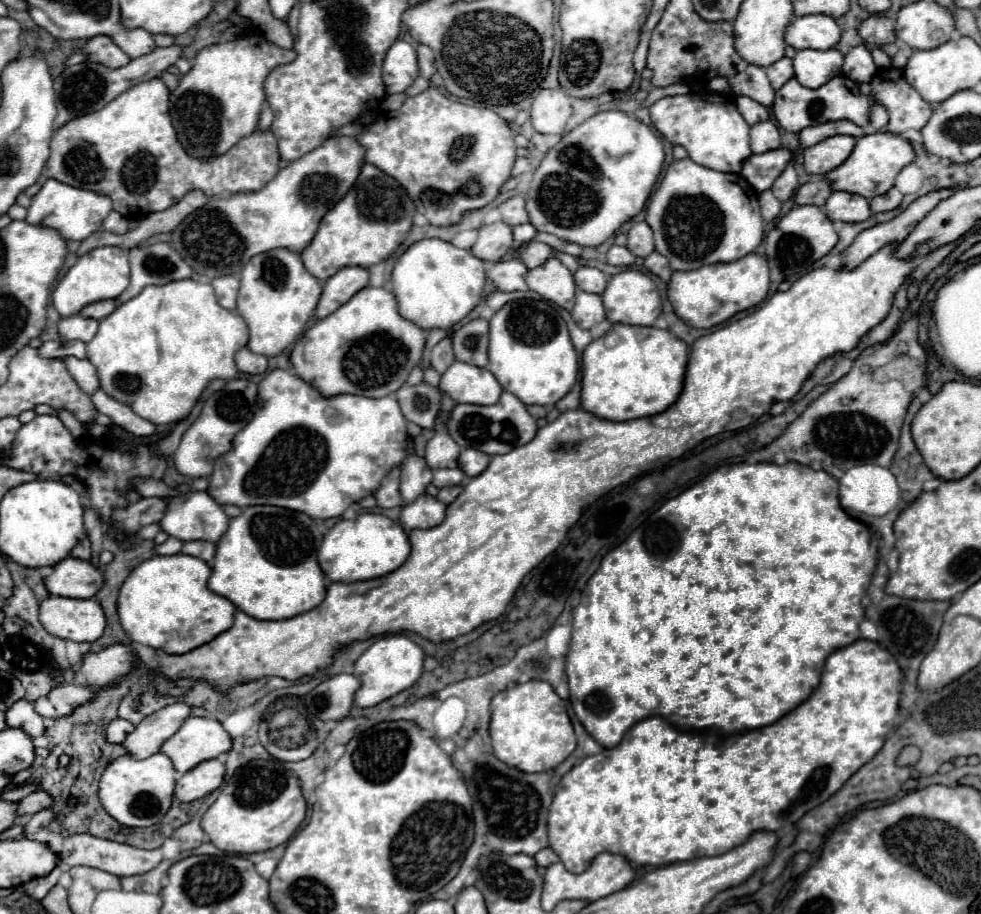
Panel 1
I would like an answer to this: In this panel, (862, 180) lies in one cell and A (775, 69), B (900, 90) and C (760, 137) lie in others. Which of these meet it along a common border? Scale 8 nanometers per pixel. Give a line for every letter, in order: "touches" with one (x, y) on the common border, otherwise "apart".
A: apart
B: touches (894, 133)
C: apart

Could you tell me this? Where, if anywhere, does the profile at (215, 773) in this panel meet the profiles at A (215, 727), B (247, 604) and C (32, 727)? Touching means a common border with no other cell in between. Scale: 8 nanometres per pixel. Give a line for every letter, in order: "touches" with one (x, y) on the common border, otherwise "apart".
A: touches (200, 763)
B: apart
C: apart

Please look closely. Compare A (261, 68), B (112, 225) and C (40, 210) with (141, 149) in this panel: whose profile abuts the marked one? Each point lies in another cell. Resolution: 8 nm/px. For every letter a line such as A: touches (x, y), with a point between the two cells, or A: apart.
A: touches (185, 149)
B: touches (120, 213)
C: touches (75, 187)

